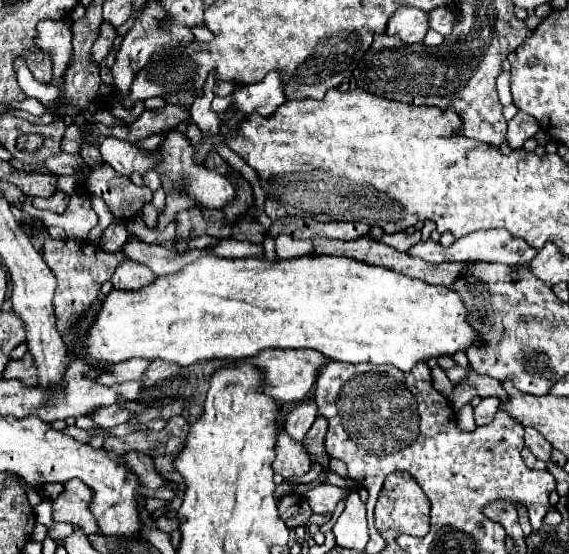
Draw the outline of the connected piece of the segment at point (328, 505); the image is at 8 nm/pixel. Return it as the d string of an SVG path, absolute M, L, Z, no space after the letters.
M321 484L321 486L313 488L313 490L309 490L309 494L307 494L307 502L309 502L309 506L311 506L311 510L313 510L315 514L333 512L335 506L337 506L337 502L343 498L343 494L347 496L349 490L343 492L343 490L337 488L337 486Z

